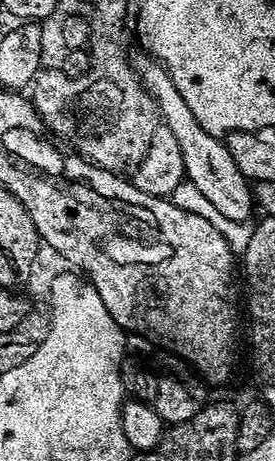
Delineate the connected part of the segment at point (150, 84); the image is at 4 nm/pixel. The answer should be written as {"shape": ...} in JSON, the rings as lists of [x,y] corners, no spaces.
{"shape":[[[143,57],[137,75],[148,94],[155,99],[162,122],[173,129],[173,137],[177,137],[181,145],[185,179],[197,185],[198,192],[222,217],[227,217],[229,221],[247,223],[251,207],[253,211],[253,191],[248,180],[243,178],[241,169],[237,169],[237,161],[233,161],[233,153],[229,153],[226,142],[218,135],[210,135],[197,123],[197,118],[193,117],[189,105],[185,105],[185,98],[177,91],[163,63]]]}

